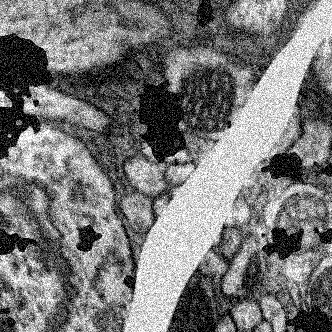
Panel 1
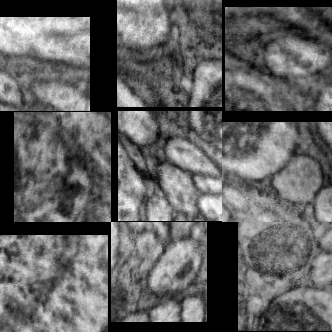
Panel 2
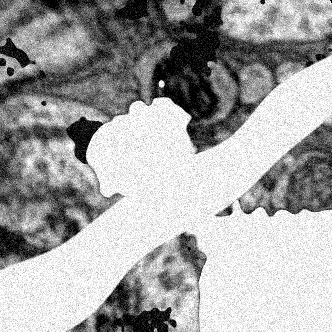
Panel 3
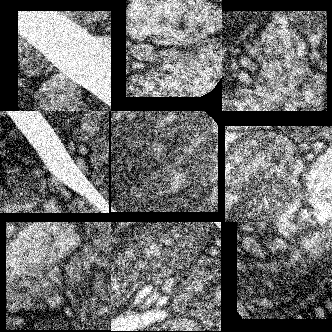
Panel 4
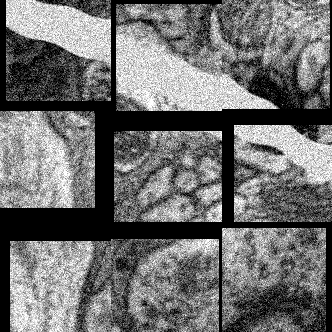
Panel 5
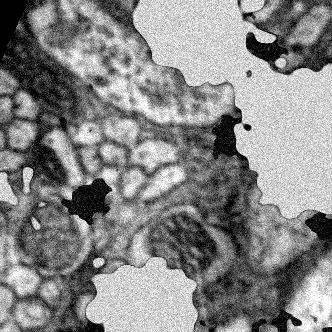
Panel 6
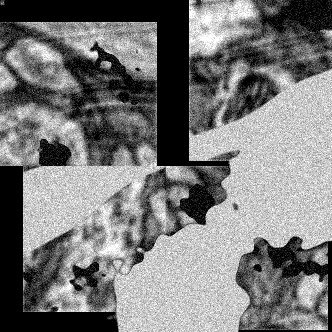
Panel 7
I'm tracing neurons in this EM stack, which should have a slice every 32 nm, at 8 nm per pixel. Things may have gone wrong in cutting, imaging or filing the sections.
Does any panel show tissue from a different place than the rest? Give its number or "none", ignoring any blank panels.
4

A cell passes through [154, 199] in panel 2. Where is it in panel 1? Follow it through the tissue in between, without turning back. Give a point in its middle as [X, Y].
[138, 209]

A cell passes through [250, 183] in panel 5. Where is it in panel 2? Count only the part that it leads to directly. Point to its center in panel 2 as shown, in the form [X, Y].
[146, 245]

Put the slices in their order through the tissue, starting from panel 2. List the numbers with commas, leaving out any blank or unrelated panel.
2, 3, 1, 6, 7, 5

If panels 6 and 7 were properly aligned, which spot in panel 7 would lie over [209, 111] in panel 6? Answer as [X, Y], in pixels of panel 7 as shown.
[68, 130]

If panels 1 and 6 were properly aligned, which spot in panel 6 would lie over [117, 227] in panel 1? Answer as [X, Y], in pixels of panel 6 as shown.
[121, 104]

